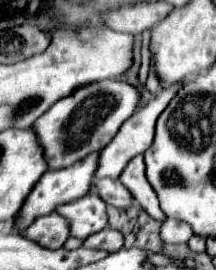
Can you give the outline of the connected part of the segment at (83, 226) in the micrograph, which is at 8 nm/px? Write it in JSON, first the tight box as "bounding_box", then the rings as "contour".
{"bounding_box":[57,192,107,240],"contour":[[[87,192],[75,202],[57,206],[57,214],[61,214],[69,222],[69,234],[79,240],[85,240],[87,236],[107,226],[105,202],[95,192]]]}

